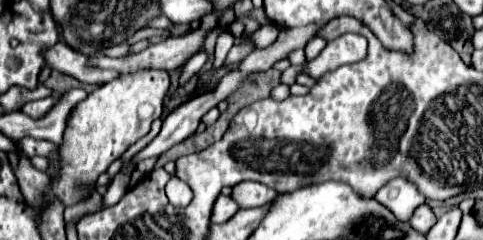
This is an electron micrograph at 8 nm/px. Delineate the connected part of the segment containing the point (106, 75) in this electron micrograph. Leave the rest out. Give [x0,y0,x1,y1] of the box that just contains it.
[44,41,118,85]

